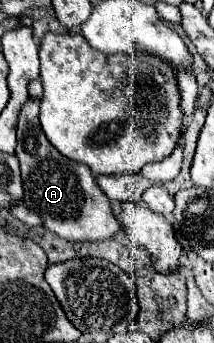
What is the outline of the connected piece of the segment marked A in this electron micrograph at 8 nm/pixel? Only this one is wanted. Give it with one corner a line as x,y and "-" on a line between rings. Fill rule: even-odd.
28,97
18,115
18,147
16,157
22,167
22,183
26,189
24,205
44,219
44,227
68,241
102,241
114,237
122,227
112,215
110,201
96,185
90,169
64,157
44,135
38,121
40,99

